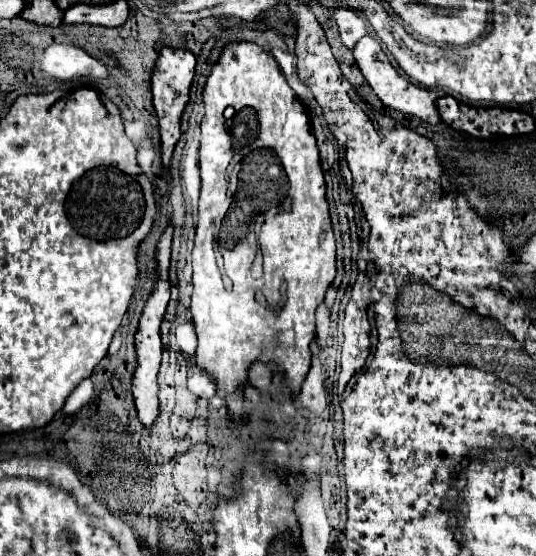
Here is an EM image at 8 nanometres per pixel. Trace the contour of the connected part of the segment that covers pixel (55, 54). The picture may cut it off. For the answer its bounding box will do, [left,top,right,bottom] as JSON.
[41,44,107,82]

